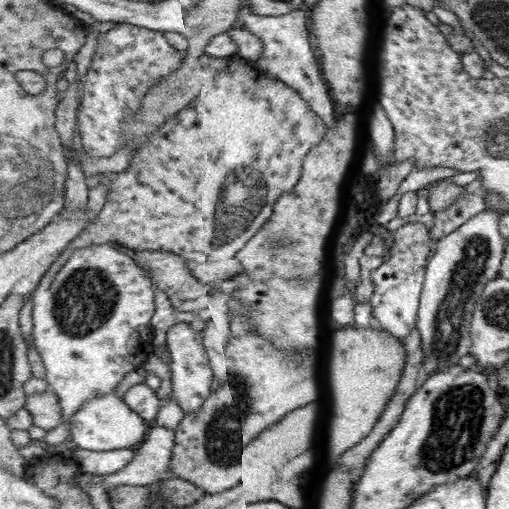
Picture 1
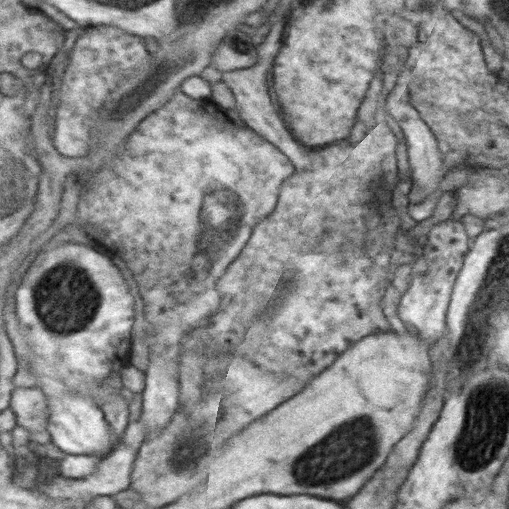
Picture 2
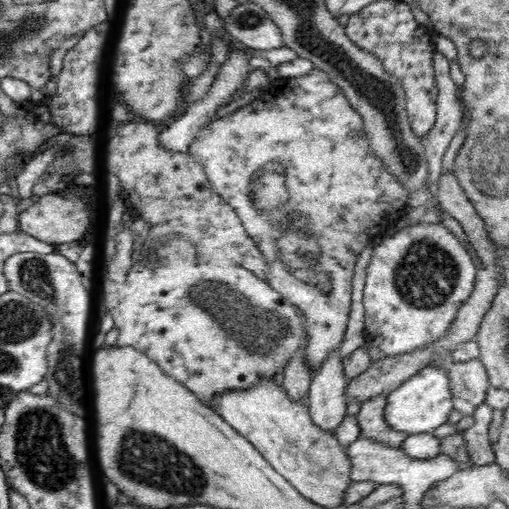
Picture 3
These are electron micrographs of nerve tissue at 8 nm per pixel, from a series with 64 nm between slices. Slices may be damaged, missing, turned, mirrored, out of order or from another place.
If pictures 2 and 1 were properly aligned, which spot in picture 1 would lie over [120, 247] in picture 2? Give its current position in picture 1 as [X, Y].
[142, 248]

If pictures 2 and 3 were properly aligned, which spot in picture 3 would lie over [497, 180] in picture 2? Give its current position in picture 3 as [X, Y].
[42, 207]

